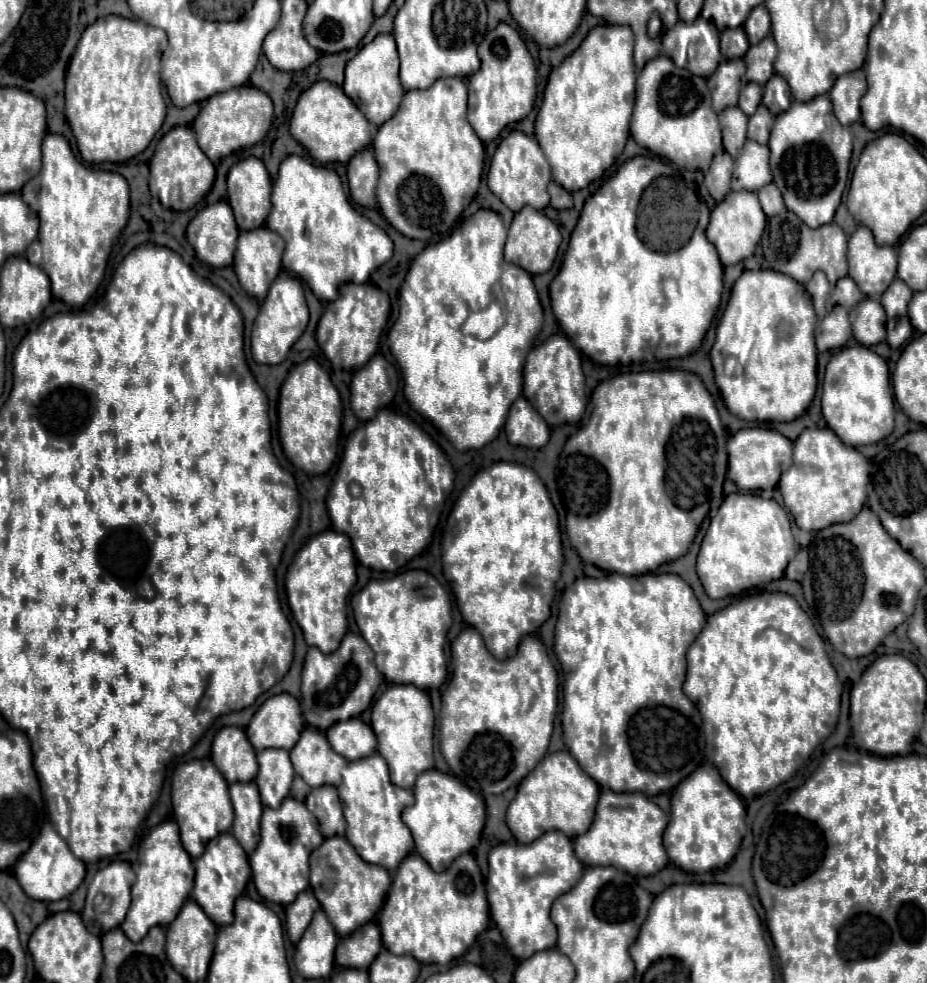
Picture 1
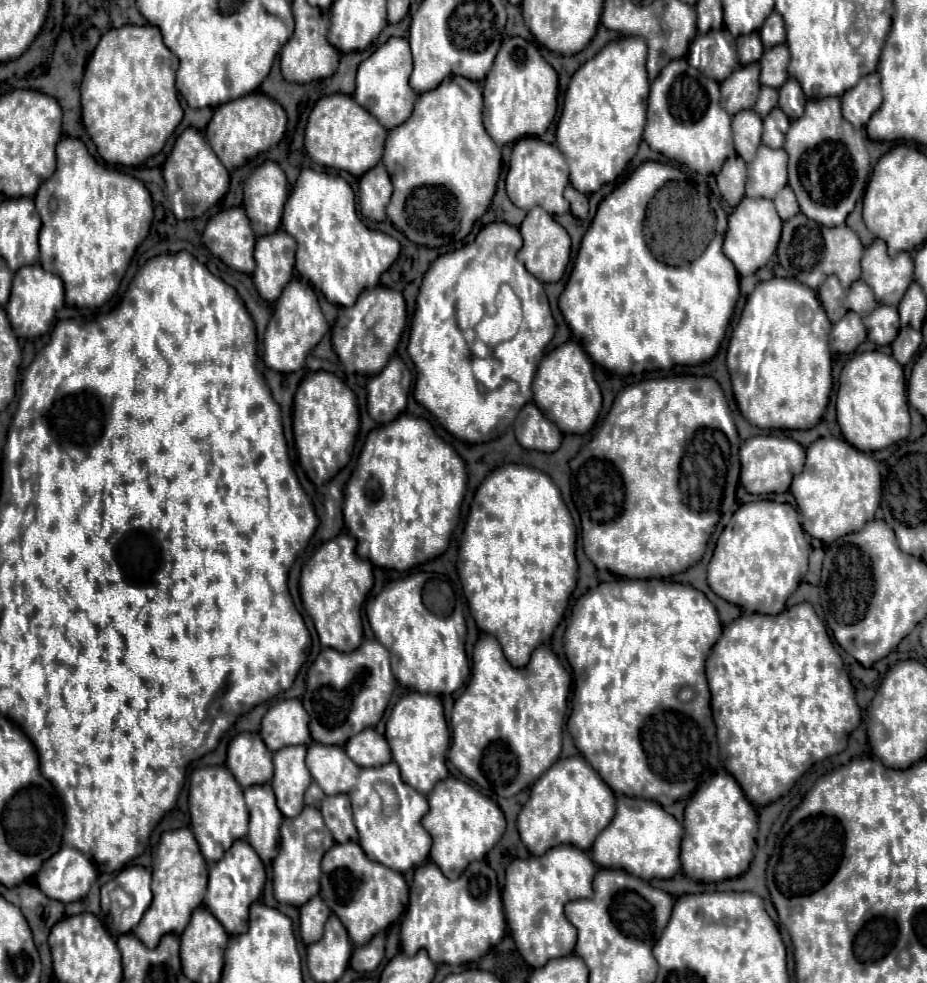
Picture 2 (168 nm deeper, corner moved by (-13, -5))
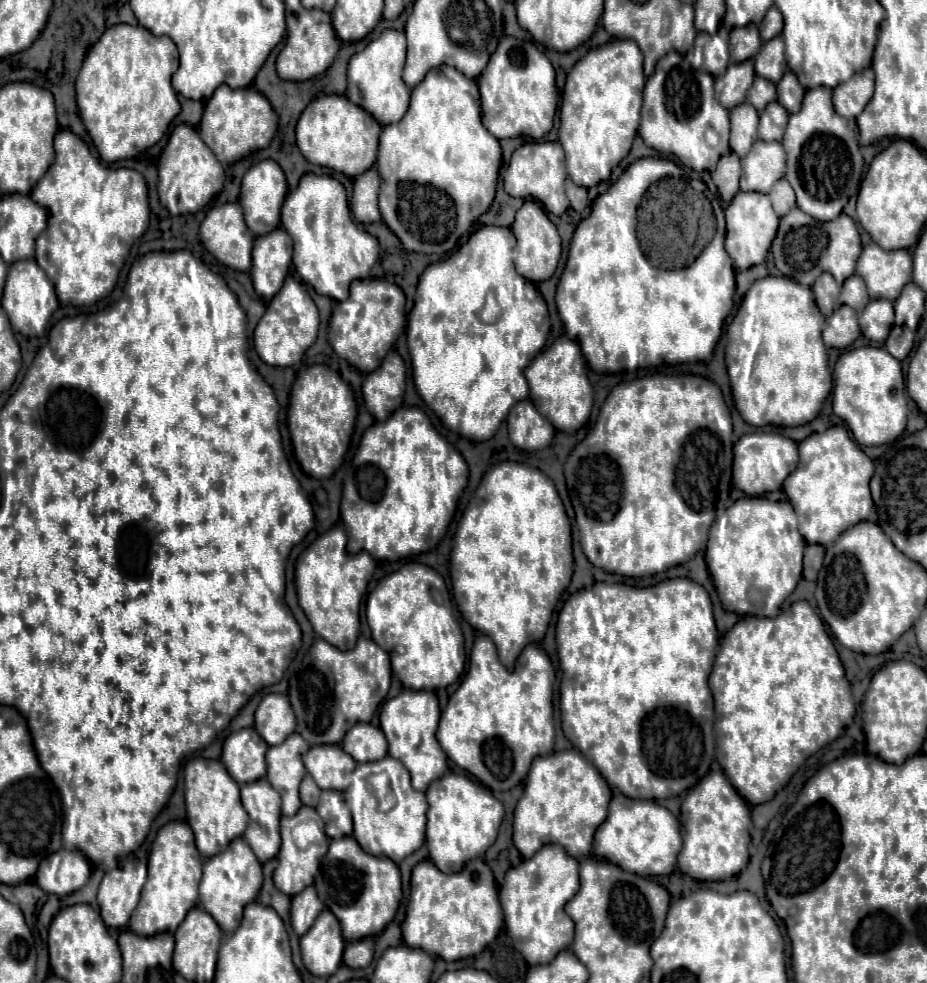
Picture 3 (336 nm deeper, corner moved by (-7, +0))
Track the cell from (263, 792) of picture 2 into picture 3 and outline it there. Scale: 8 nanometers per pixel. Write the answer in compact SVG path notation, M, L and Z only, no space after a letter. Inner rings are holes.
M264 778L242 784L240 794L242 806L250 816L250 826L244 832L244 840L256 852L256 858L266 862L274 858L280 848L280 794Z

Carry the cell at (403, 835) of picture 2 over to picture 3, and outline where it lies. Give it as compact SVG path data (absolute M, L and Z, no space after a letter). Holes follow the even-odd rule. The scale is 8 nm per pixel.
M386 756L376 762L368 764L358 764L356 772L352 772L352 784L344 792L348 800L348 808L352 812L353 836L358 840L358 844L364 848L364 852L378 856L378 858L390 858L392 862L400 864L406 856L414 854L418 848L424 844L424 832L426 832L426 810L428 802L426 796L410 786L410 776L408 770L400 764L400 760ZM376 772L388 772L394 796L396 796L396 806L388 812L378 810L378 800L372 794L368 776Z

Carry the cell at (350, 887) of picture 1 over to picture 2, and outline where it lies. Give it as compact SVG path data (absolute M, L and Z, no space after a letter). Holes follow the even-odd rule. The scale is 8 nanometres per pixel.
M356 841L342 845L336 843L330 851L326 851L322 859L320 885L320 897L338 915L342 925L346 925L354 945L364 945L374 935L386 931L406 911L408 885L402 873L370 861Z

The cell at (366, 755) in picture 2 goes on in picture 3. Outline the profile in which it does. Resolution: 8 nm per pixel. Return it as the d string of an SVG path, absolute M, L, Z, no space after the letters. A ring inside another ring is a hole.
M372 724L352 726L344 736L342 748L354 756L356 762L382 760L388 754L388 742L384 740L384 734Z

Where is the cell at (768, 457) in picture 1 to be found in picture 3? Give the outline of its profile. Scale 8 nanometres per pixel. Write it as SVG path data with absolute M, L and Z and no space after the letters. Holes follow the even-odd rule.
M752 432L744 434L734 444L732 485L750 496L774 492L782 488L784 478L798 464L798 448L796 442L778 434L778 432Z

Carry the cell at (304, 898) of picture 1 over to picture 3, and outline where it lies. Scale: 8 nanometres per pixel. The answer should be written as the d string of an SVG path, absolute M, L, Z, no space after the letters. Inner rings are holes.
M308 886L300 896L292 896L292 928L298 936L304 936L314 924L316 916L324 910L324 904L318 900L314 886Z

